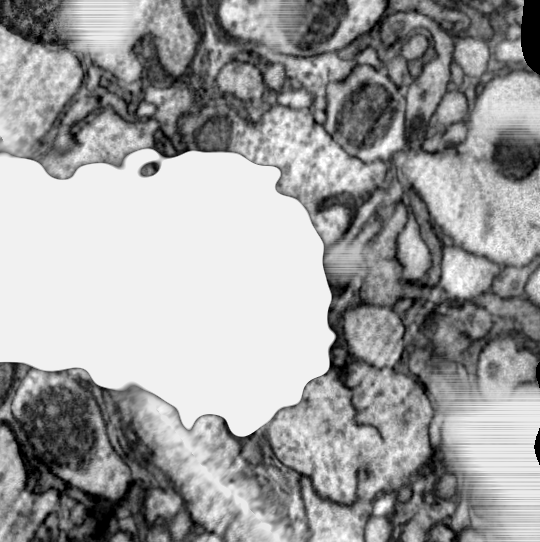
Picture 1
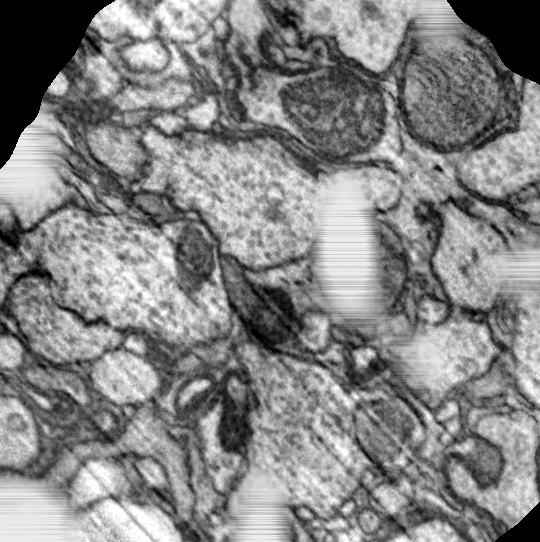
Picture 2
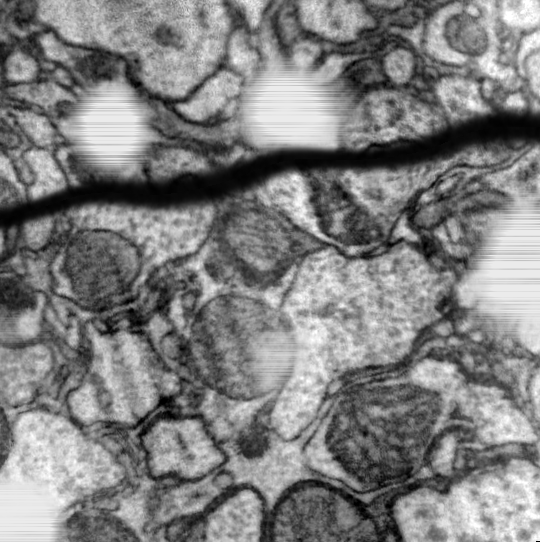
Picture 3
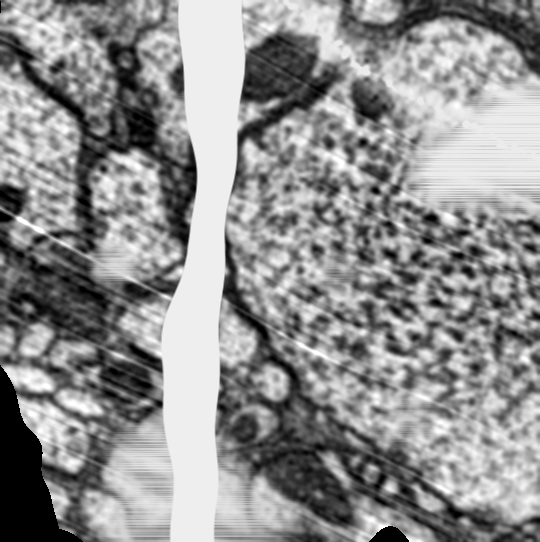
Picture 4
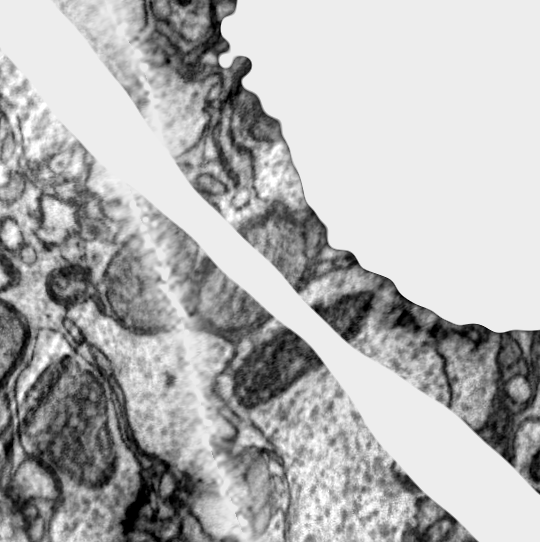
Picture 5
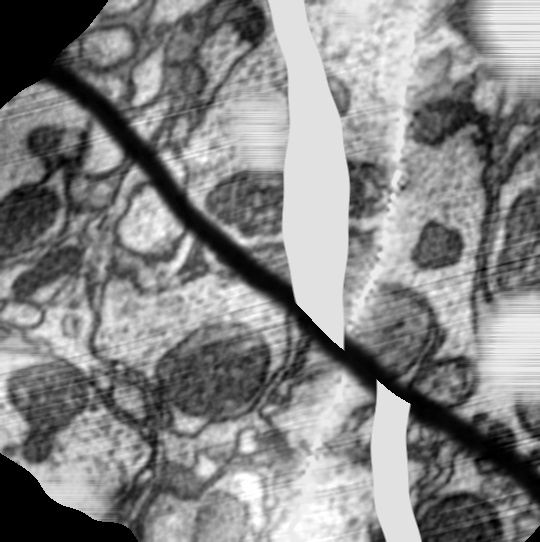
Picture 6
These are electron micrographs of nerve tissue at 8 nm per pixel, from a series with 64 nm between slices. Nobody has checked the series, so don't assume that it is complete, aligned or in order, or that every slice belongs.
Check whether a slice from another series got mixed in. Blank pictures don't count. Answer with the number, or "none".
4

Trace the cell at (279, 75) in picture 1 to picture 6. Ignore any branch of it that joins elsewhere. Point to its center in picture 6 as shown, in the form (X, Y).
(102, 381)

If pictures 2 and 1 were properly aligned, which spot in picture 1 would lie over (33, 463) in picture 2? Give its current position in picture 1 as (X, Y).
(505, 327)

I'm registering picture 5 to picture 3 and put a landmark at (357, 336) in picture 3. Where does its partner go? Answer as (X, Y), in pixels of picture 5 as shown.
(152, 398)

